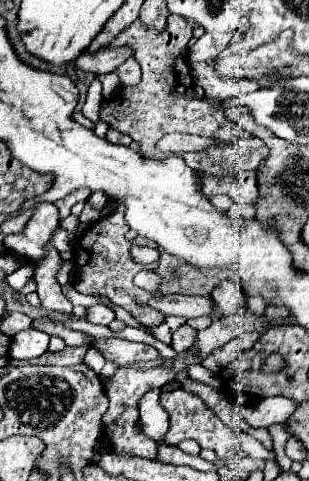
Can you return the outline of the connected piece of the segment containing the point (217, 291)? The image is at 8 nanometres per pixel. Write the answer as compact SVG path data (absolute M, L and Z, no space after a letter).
M223 281L213 289L213 301L217 305L217 315L227 317L245 309L245 299L235 283Z

